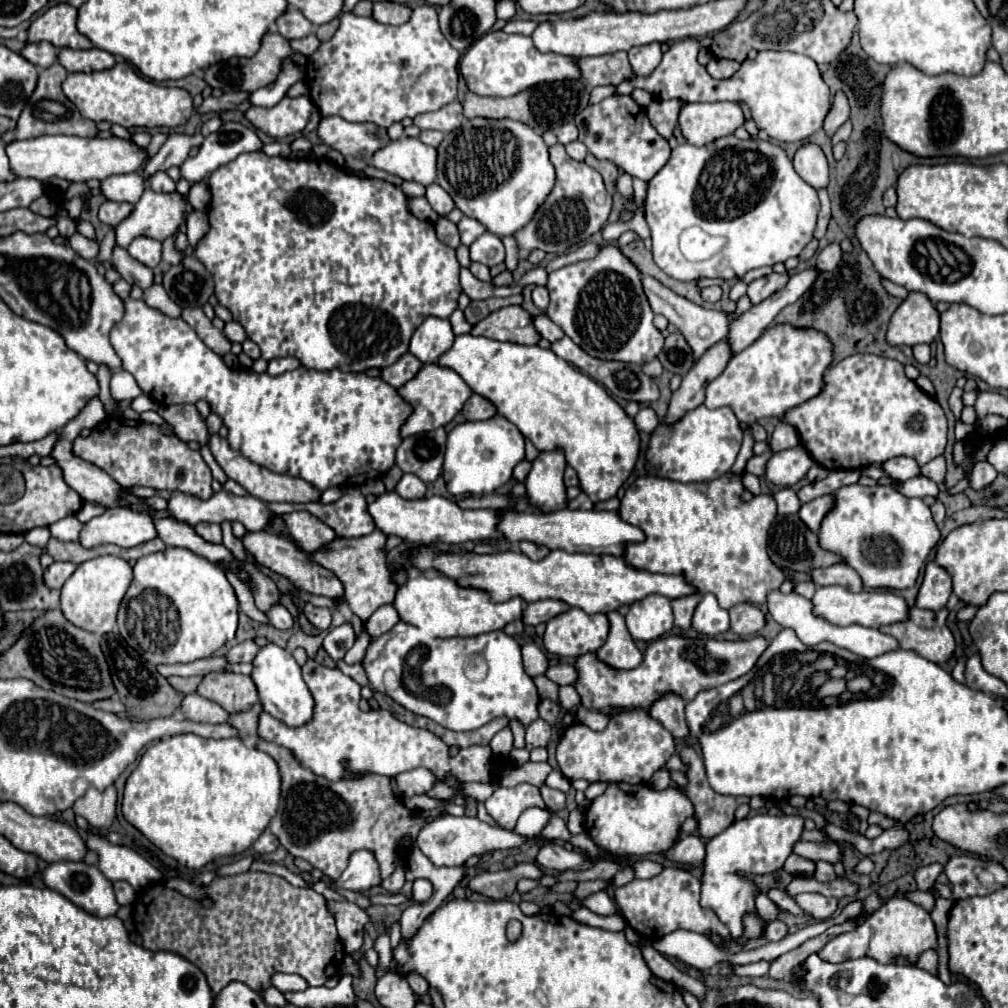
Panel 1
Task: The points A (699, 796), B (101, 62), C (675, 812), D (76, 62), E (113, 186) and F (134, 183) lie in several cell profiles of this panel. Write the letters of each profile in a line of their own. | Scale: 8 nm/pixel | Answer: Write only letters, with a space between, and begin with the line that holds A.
A
B D
C
E F

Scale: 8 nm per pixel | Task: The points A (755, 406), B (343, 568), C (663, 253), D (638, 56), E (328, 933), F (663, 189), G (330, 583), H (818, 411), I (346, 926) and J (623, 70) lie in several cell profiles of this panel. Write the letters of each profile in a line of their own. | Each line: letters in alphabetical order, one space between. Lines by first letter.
A
B
C F
D
E
G
H
I
J

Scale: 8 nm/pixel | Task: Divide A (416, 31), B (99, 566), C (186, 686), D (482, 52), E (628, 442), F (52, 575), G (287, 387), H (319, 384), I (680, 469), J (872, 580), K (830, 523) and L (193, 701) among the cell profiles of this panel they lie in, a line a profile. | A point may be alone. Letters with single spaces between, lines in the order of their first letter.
A
B
C
D
E
F
G H
I
J K
L

